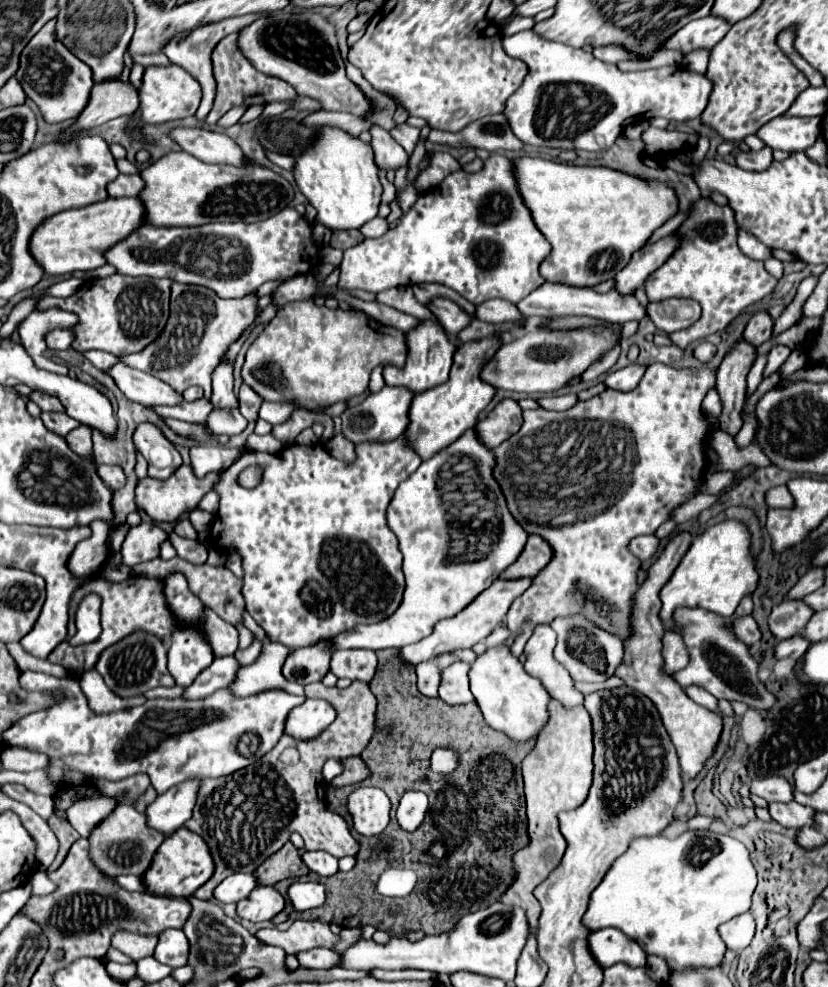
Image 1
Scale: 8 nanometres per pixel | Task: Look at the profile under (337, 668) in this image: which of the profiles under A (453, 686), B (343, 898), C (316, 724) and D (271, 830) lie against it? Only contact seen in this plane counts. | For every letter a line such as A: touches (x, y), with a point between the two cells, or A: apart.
A: apart
B: touches (376, 666)
C: apart
D: touches (360, 681)

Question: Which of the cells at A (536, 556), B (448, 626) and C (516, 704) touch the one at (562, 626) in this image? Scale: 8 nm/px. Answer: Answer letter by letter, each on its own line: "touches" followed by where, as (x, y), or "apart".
A: apart
B: apart
C: apart

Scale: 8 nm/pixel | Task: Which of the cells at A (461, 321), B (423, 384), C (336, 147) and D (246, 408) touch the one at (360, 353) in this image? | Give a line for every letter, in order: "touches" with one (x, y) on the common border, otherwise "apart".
A: apart
B: touches (405, 357)
C: apart
D: touches (254, 391)

